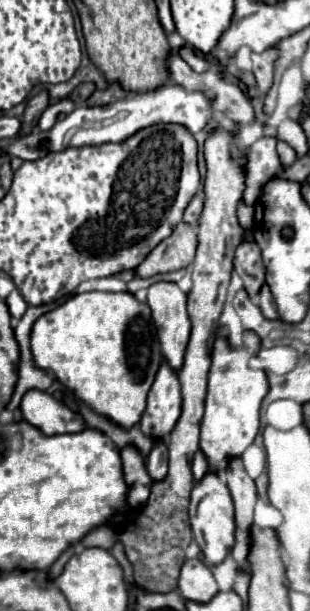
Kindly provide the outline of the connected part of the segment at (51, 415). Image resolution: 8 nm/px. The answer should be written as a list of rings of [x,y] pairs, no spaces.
[[[31,389],[31,393],[23,395],[21,413],[25,421],[41,429],[45,435],[77,433],[85,429],[85,421],[79,413],[73,413],[61,401],[39,389]]]

